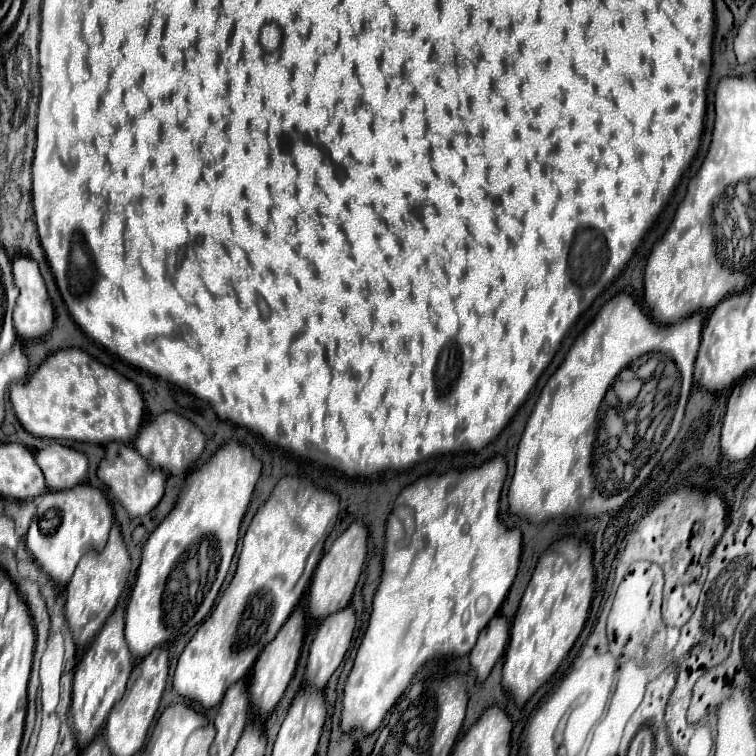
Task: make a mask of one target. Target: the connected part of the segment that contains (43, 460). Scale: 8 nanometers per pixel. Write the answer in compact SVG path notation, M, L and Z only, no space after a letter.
M51 444L37 452L35 460L45 474L49 490L67 490L87 478L87 456L69 446Z

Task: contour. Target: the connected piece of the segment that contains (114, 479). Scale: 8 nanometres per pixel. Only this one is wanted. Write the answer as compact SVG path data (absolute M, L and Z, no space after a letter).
M111 442L105 448L105 458L99 464L97 476L109 488L113 498L123 504L129 518L139 518L139 516L149 514L159 504L165 490L165 476L153 474L153 470L145 466L145 458L141 458L141 454L133 450L133 446L121 444L121 442Z

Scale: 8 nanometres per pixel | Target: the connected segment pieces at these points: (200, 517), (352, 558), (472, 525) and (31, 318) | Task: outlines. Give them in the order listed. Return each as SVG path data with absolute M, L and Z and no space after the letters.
M227 442L215 452L215 456L207 464L203 464L203 468L195 470L187 478L187 484L181 490L173 510L161 520L161 524L145 540L141 566L137 570L137 580L125 614L125 640L135 660L145 658L149 650L153 650L155 646L167 644L177 636L187 634L193 626L201 624L207 618L229 572L239 540L239 526L249 506L259 474L261 474L261 462L253 458L251 450L247 450L237 442Z
M351 524L335 540L331 550L327 554L323 554L323 558L313 574L313 580L309 586L309 598L307 598L307 610L313 620L325 620L327 616L343 610L349 604L355 584L363 570L365 554L367 554L367 530L361 524Z
M497 456L479 468L447 472L443 476L425 476L397 496L387 520L383 574L373 598L369 626L343 690L341 730L345 734L353 728L373 734L427 662L439 656L467 654L475 646L479 632L499 612L515 580L521 556L521 532L507 530L497 518L505 474L507 464Z
M23 256L13 260L13 284L19 288L17 308L13 314L17 336L23 340L33 340L49 334L55 320L53 304L33 258Z

